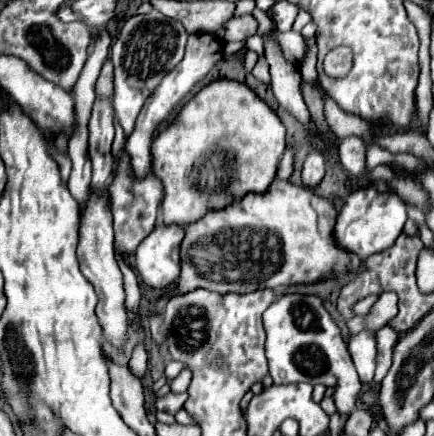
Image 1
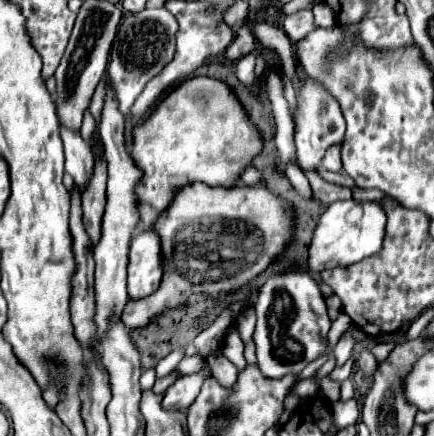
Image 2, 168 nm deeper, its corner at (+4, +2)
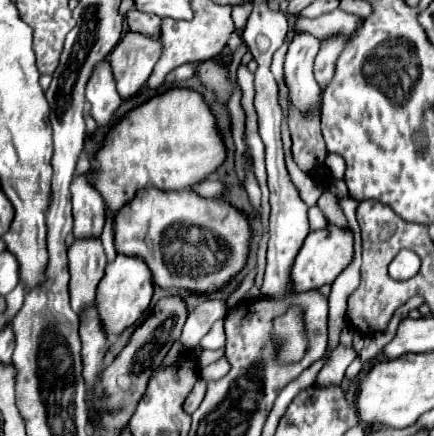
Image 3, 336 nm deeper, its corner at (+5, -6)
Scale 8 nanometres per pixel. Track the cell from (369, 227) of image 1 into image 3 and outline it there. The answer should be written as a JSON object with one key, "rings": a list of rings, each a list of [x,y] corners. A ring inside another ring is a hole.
{"rings":[[[333,224],[327,226],[325,230],[311,230],[289,272],[291,292],[307,292],[313,288],[321,288],[323,284],[331,284],[335,276],[339,276],[345,270],[351,258],[353,258],[353,232],[345,232]]]}

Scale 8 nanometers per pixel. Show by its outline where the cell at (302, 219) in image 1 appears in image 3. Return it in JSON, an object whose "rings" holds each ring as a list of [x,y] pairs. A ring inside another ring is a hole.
{"rings":[[[143,188],[125,208],[119,208],[113,216],[113,236],[117,254],[143,258],[149,266],[153,282],[161,288],[181,288],[189,292],[213,292],[233,280],[245,266],[249,254],[249,222],[247,216],[229,206],[223,200],[201,198],[191,190],[161,192],[157,188]]]}

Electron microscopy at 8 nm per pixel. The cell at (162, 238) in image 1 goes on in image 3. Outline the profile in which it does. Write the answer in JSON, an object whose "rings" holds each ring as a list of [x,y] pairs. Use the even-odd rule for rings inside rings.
{"rings":[[[119,254],[105,268],[105,276],[97,286],[97,308],[101,308],[101,320],[105,320],[105,334],[119,336],[125,328],[133,326],[149,308],[153,296],[153,280],[147,264],[141,258],[129,258]]]}

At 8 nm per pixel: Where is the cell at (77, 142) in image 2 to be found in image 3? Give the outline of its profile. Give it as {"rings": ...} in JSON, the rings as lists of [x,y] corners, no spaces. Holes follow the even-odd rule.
{"rings":[[[81,174],[71,182],[73,194],[73,236],[79,238],[99,238],[105,226],[105,202],[101,194],[87,182]]]}

